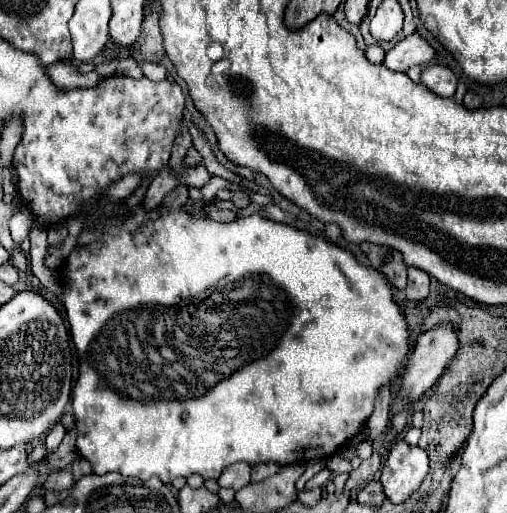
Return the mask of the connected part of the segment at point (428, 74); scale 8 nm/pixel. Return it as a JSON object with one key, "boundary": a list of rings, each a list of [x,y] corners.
{"boundary":[[[429,65],[421,73],[421,83],[439,97],[453,97],[457,87],[457,77],[449,67]]]}

